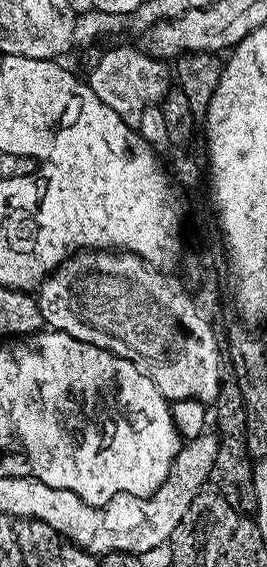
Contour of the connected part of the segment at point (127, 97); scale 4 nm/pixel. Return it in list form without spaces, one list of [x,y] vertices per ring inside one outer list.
[[[141,46],[114,47],[104,50],[100,65],[88,74],[88,82],[104,105],[116,109],[122,119],[130,121],[144,108],[161,104],[172,86],[172,71],[166,67],[169,66],[163,60],[152,57]]]

